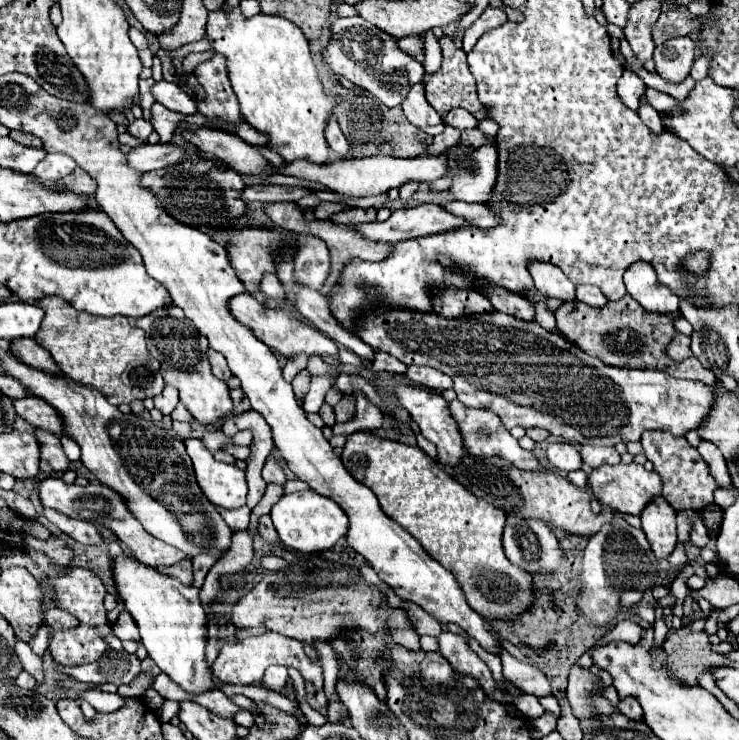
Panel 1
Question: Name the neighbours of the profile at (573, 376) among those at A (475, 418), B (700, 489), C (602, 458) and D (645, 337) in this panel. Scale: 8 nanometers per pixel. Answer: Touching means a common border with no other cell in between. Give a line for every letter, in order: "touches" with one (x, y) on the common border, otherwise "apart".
A: touches (485, 409)
B: touches (661, 430)
C: touches (595, 444)
D: touches (628, 367)

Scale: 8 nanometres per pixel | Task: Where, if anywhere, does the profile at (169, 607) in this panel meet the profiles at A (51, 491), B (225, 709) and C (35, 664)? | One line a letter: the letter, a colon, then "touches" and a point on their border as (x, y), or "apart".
A: touches (143, 563)
B: touches (205, 692)
C: apart

